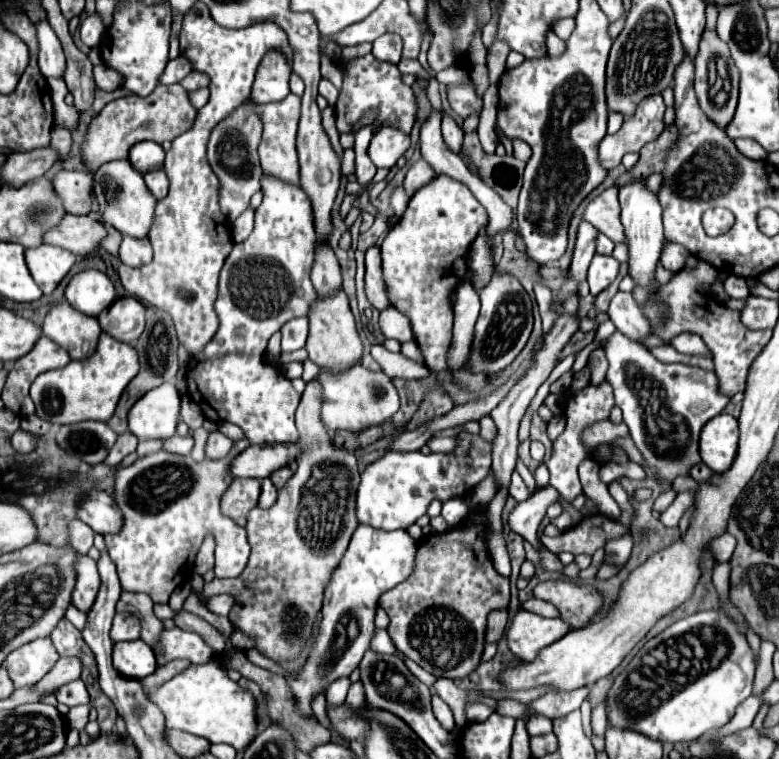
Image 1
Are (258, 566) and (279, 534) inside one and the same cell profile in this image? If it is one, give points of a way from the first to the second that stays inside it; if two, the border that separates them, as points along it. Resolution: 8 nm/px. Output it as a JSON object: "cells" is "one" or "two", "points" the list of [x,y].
{"cells":"one","points":[[271,552]]}

